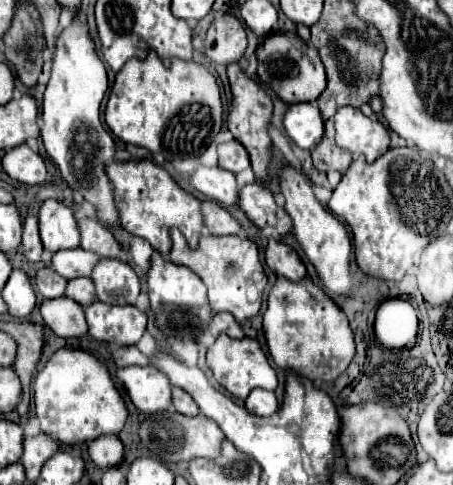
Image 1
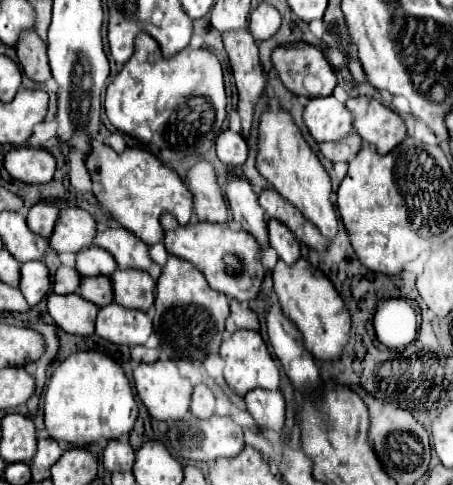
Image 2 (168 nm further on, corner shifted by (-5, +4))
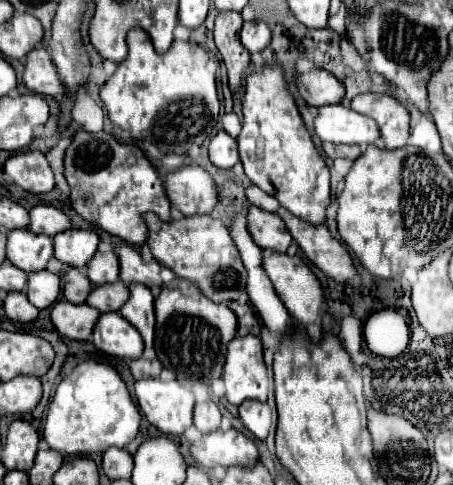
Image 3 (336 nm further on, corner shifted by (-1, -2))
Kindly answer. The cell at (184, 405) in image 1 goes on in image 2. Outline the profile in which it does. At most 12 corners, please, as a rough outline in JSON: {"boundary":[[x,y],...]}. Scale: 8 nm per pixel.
{"boundary":[[206,385],[194,387],[190,413],[214,415],[214,395]]}

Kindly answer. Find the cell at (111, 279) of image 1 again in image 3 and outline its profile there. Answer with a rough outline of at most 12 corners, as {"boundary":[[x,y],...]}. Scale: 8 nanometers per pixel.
{"boundary":[[130,285],[120,315],[140,331],[146,355],[154,349],[152,291]]}

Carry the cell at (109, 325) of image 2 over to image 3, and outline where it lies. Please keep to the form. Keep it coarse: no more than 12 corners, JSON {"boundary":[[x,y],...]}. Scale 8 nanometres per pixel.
{"boundary":[[102,313],[94,345],[138,359],[144,341],[120,313]]}

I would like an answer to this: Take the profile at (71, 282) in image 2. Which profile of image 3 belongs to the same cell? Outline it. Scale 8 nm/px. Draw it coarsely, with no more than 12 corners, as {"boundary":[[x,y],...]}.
{"boundary":[[80,269],[64,275],[64,297],[84,303],[92,291],[90,279]]}

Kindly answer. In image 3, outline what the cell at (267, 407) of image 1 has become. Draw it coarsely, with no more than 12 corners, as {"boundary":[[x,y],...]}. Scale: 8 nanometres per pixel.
{"boundary":[[244,401],[240,419],[258,439],[266,439],[272,415],[260,401]]}

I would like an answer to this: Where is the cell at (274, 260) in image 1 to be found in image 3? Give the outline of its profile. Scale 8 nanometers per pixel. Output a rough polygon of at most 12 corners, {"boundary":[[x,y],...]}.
{"boundary":[[248,207],[248,231],[264,251],[286,253],[292,241],[282,217]]}

